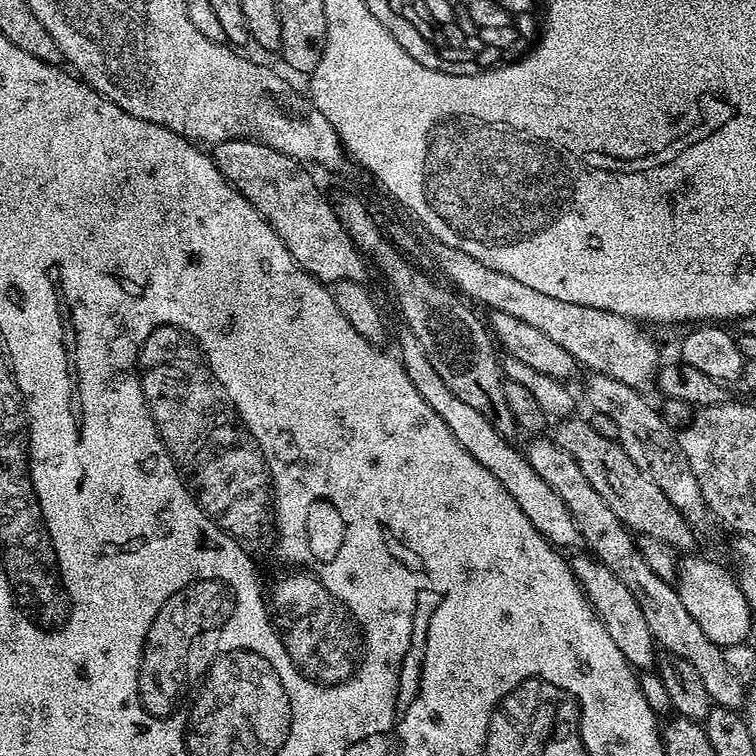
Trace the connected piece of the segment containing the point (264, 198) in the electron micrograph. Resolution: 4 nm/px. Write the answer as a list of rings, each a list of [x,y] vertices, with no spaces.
[[[224,140],[210,152],[218,170],[252,203],[262,218],[290,250],[292,260],[323,284],[334,286],[340,280],[367,281],[370,264],[363,252],[346,234],[332,209],[332,200],[324,197],[309,169],[258,140]]]

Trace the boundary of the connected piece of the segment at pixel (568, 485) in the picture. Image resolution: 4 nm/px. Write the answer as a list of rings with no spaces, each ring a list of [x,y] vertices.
[[[532,438],[526,447],[526,455],[530,466],[542,474],[542,482],[554,486],[558,490],[558,498],[566,502],[570,514],[580,531],[581,541],[588,544],[587,551],[596,559],[601,560],[622,582],[630,586],[630,594],[638,598],[638,606],[642,606],[642,615],[646,617],[646,622],[650,625],[650,634],[654,634],[657,645],[664,648],[666,653],[673,657],[680,657],[690,662],[695,670],[698,670],[699,677],[706,684],[706,693],[713,705],[721,708],[740,710],[746,704],[746,686],[730,671],[730,665],[726,663],[723,648],[719,648],[710,638],[706,638],[705,632],[694,622],[692,615],[682,606],[682,598],[676,593],[675,587],[669,581],[658,578],[654,570],[646,564],[646,558],[642,558],[637,537],[624,525],[606,506],[602,494],[586,482],[586,474],[582,474],[582,466],[574,462],[572,455],[566,450],[562,450],[555,439],[540,440],[544,438]]]

